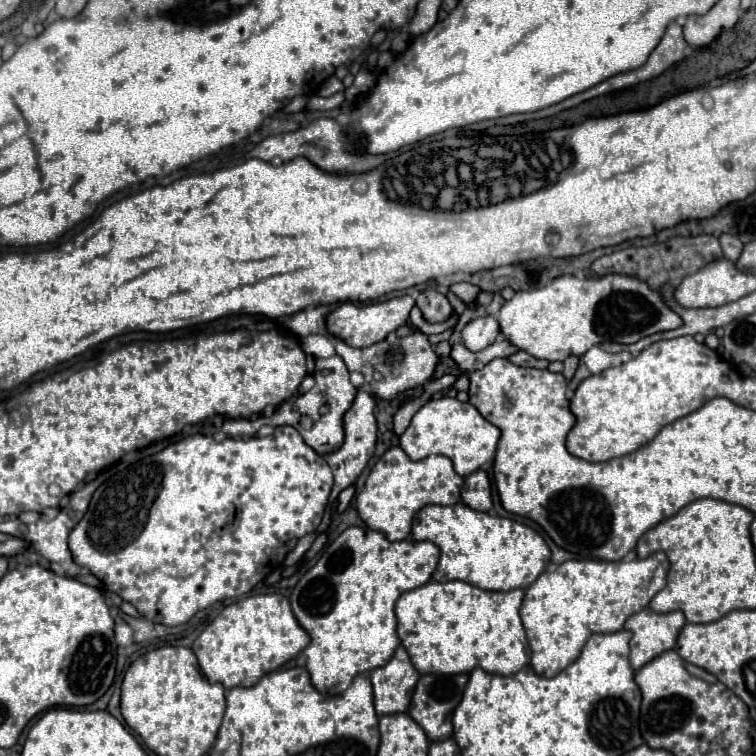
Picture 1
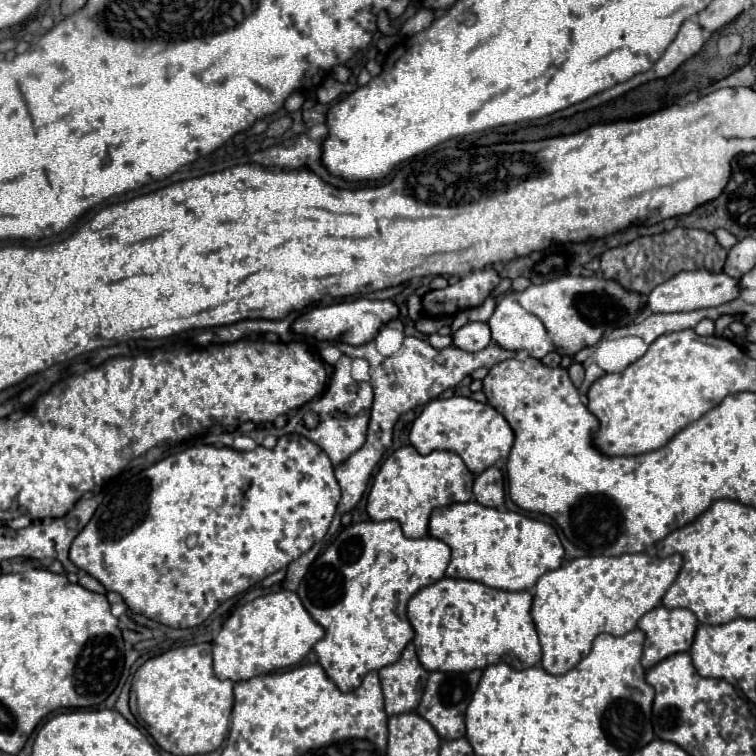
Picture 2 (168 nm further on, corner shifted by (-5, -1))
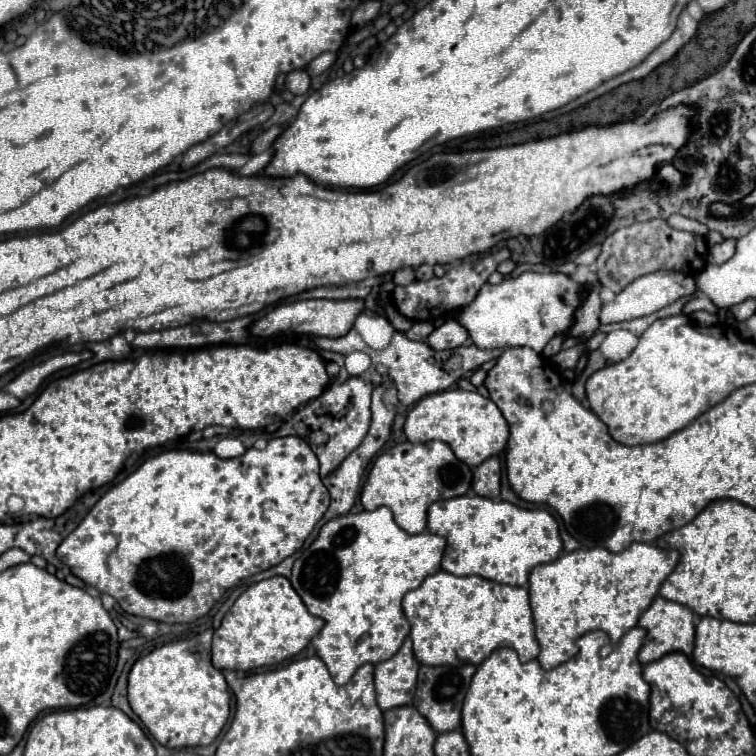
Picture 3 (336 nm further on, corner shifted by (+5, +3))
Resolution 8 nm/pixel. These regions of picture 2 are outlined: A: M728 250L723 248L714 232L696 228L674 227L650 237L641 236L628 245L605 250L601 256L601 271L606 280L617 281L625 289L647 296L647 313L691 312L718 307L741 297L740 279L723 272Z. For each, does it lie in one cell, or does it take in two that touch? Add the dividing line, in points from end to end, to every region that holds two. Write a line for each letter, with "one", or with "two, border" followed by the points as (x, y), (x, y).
A: two, border (722, 272), (712, 272), (705, 268), (682, 270), (657, 284), (647, 296)

